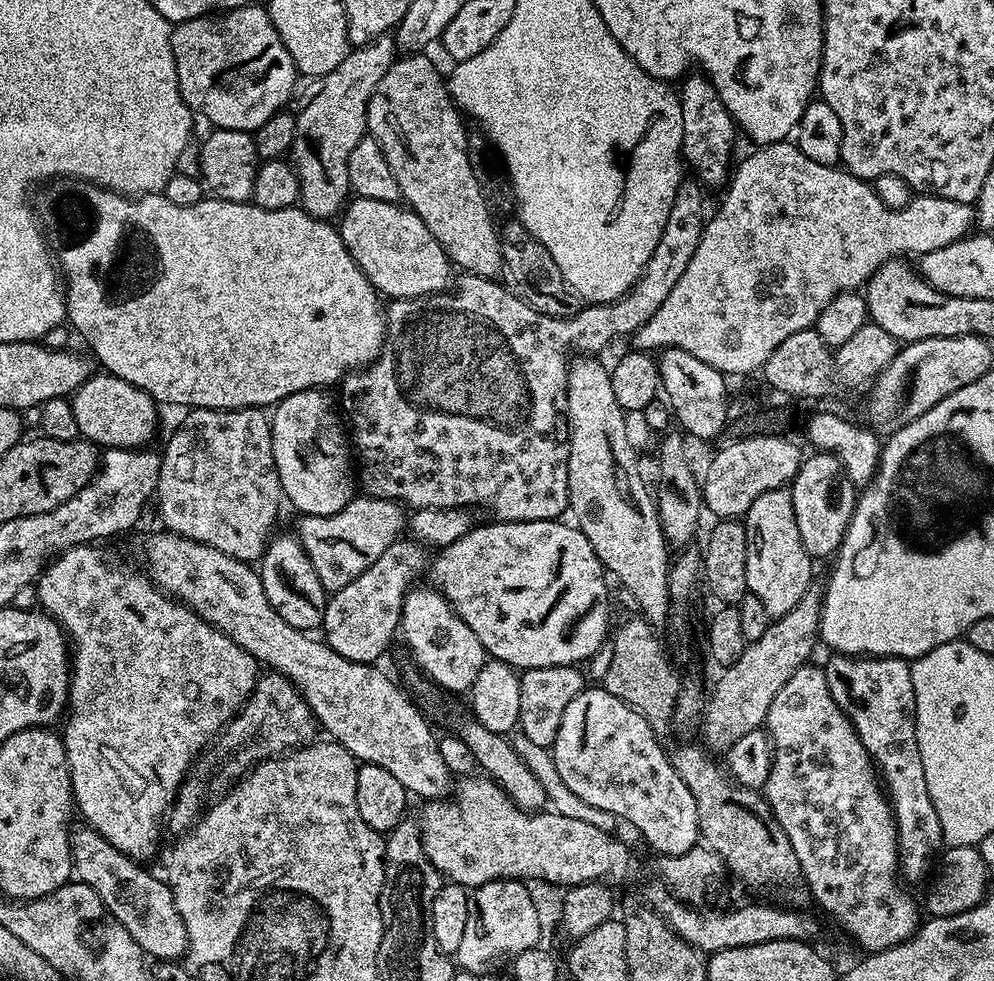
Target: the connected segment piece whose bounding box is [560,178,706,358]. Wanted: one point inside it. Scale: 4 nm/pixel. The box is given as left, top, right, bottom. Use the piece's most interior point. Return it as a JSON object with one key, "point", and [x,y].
{"point":[594,326]}

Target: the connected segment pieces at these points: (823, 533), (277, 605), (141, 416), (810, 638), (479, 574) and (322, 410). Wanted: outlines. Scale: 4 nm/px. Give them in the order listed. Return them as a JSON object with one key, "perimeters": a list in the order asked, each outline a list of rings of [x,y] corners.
{"perimeters":[[[[816,452],[800,465],[800,472],[790,485],[794,502],[794,522],[798,522],[798,534],[802,538],[802,546],[813,558],[820,556],[835,557],[844,540],[850,520],[856,510],[858,488],[853,481],[842,477],[840,460],[830,452]]],[[[295,535],[269,539],[268,547],[258,561],[258,571],[262,590],[266,590],[266,598],[270,598],[270,606],[274,606],[274,610],[278,610],[278,614],[286,618],[290,626],[301,630],[321,627],[329,597],[302,542]]],[[[93,374],[74,393],[71,402],[81,437],[101,449],[142,448],[153,443],[158,405],[150,394],[138,386],[111,374]]],[[[813,582],[798,606],[794,606],[794,610],[784,616],[775,617],[769,623],[766,634],[762,634],[762,638],[757,640],[747,641],[742,650],[742,658],[738,658],[738,662],[719,673],[720,681],[713,688],[711,685],[702,717],[703,743],[713,753],[727,753],[734,742],[738,742],[738,738],[746,738],[750,730],[765,727],[770,702],[774,702],[778,690],[782,690],[782,686],[790,682],[790,678],[799,668],[805,667],[811,661],[808,659],[811,658],[816,644],[818,648],[821,601],[821,585]]],[[[562,520],[491,523],[475,525],[431,559],[428,566],[431,585],[440,589],[459,617],[475,632],[491,659],[523,671],[582,664],[608,636],[607,575],[594,548],[579,528]]],[[[307,388],[298,394],[282,398],[271,409],[272,449],[274,462],[280,479],[280,491],[297,508],[297,513],[306,516],[329,516],[354,499],[358,484],[354,479],[354,452],[350,447],[350,436],[342,423],[342,416],[323,391]]]]}

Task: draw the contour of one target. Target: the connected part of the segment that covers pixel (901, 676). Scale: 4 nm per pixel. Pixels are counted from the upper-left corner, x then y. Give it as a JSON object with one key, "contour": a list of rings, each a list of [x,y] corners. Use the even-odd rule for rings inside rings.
{"contour":[[[832,654],[829,657],[822,664],[826,686],[830,686],[834,702],[838,702],[854,726],[862,746],[866,746],[888,802],[892,805],[892,817],[896,820],[900,843],[900,872],[905,881],[920,880],[927,874],[936,851],[937,856],[941,851],[944,839],[942,822],[938,822],[938,810],[934,810],[934,802],[930,802],[930,790],[926,790],[922,754],[918,754],[911,663],[896,656]]]}

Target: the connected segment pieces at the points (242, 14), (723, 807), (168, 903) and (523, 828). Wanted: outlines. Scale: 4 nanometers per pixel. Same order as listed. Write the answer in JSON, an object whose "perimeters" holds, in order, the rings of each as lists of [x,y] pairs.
{"perimeters":[[[[256,2],[175,25],[172,53],[182,98],[197,117],[205,116],[213,129],[255,133],[287,105],[284,103],[298,81],[290,50],[278,38],[267,7],[259,8]]],[[[692,743],[683,745],[678,771],[682,782],[686,782],[686,790],[694,794],[694,806],[698,806],[700,840],[721,856],[731,875],[733,872],[752,888],[784,888],[799,881],[798,854],[794,854],[790,838],[786,838],[774,818],[768,801],[757,789],[737,786],[727,771],[716,765],[715,755],[709,754],[699,743]]],[[[79,826],[71,831],[72,844],[72,866],[73,873],[77,879],[90,886],[103,900],[109,915],[112,915],[127,933],[134,938],[139,948],[145,955],[154,956],[162,962],[174,962],[181,959],[188,951],[188,935],[186,934],[185,923],[182,922],[177,904],[174,902],[172,888],[165,879],[160,879],[150,872],[146,872],[141,863],[130,859],[122,854],[120,850],[106,842],[100,834],[93,832],[86,826]]],[[[473,774],[467,778],[461,779],[460,793],[457,794],[456,800],[451,798],[429,799],[424,809],[418,815],[418,823],[420,825],[420,841],[426,850],[426,858],[430,858],[430,862],[438,869],[441,877],[447,878],[453,884],[460,884],[463,888],[475,890],[480,888],[484,883],[490,883],[492,880],[516,880],[523,882],[531,882],[530,880],[545,880],[548,884],[564,884],[563,886],[571,886],[574,884],[591,884],[593,882],[607,882],[609,885],[617,886],[623,880],[632,880],[636,876],[636,860],[632,857],[632,852],[620,840],[615,840],[616,836],[606,830],[598,830],[595,826],[590,826],[581,819],[573,819],[563,817],[562,814],[553,810],[524,811],[519,808],[500,788],[493,779],[489,779],[484,774]]]]}

